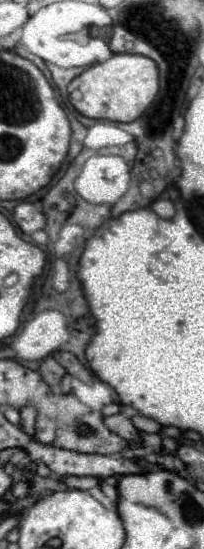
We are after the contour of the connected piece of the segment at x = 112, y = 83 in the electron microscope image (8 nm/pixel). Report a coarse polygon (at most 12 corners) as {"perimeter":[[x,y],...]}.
{"perimeter":[[115,53],[69,83],[89,119],[135,121],[159,91],[157,65]]}

